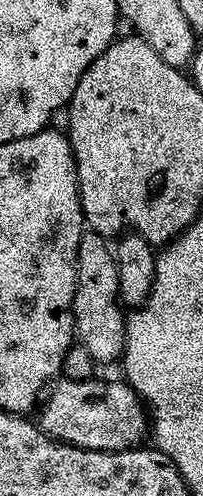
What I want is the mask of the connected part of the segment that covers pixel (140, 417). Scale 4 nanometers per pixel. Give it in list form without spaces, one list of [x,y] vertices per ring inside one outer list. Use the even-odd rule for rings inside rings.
[[[62,377],[54,381],[39,406],[41,429],[50,438],[84,450],[132,450],[140,447],[151,426],[141,395],[136,394],[124,380],[100,382],[99,378],[71,380]]]

